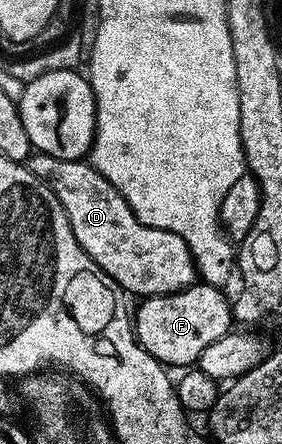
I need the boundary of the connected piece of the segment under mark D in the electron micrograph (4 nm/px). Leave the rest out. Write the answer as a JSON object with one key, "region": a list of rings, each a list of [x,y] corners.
{"region":[[[37,152],[30,155],[27,167],[35,174],[35,178],[39,178],[49,187],[55,198],[59,198],[59,206],[63,206],[63,214],[71,226],[71,234],[75,234],[75,242],[79,242],[81,249],[120,286],[122,292],[134,292],[137,298],[166,296],[198,283],[197,263],[193,261],[183,238],[179,238],[179,234],[171,234],[171,230],[159,230],[155,226],[139,222],[131,206],[127,206],[123,194],[119,194],[115,186],[111,186],[111,182],[107,182],[107,178],[103,178],[103,174],[99,174],[99,170],[95,170],[92,164],[84,159],[60,160]]]}

